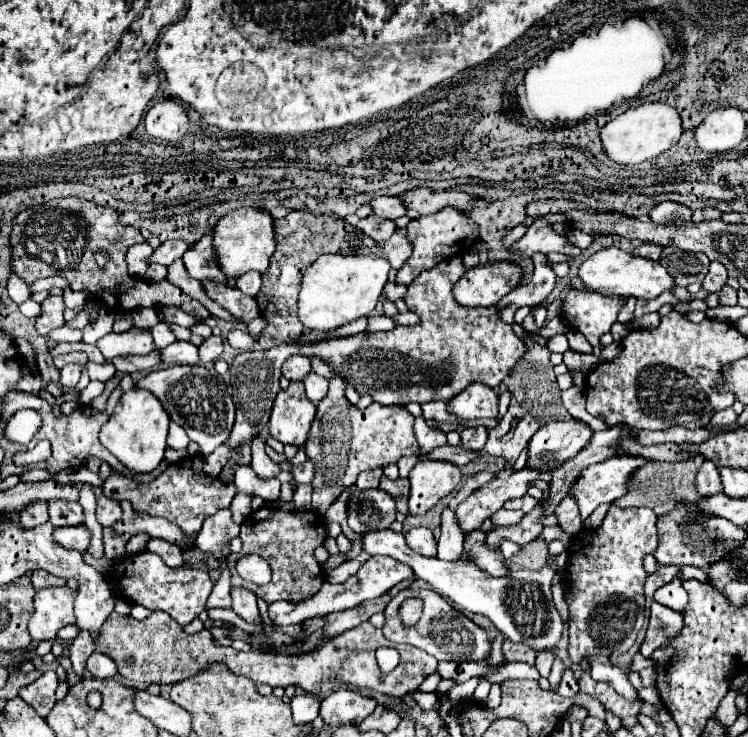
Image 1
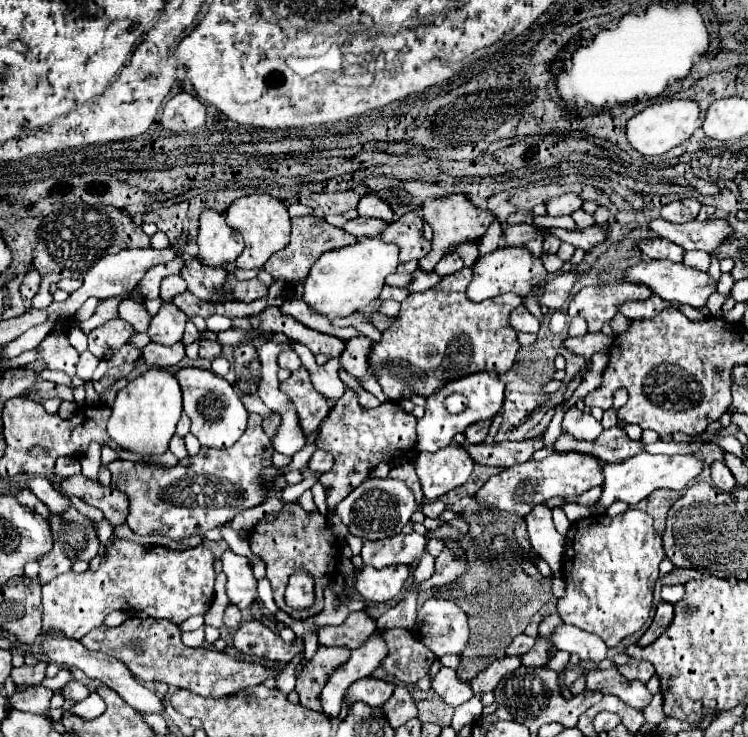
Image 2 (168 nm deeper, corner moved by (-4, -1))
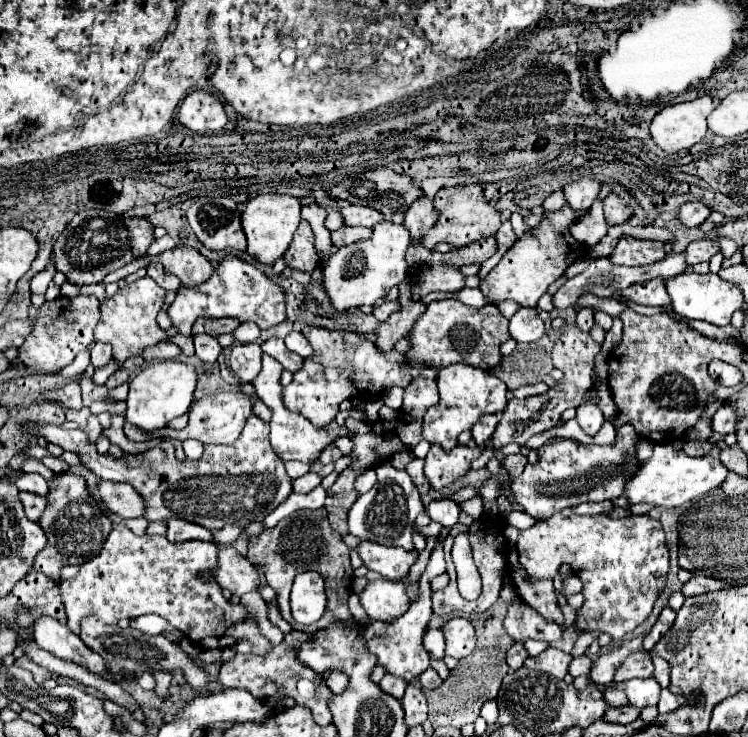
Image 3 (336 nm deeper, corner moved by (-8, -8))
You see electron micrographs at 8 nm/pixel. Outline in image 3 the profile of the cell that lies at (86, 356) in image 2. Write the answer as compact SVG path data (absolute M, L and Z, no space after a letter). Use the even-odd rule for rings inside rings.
M96 342L94 350L92 350L92 366L100 368L104 366L108 360L112 358L112 346L104 344L104 342Z

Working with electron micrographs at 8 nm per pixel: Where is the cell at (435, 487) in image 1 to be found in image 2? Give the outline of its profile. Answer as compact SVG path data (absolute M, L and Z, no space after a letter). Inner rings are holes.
M462 445L444 447L438 453L420 453L416 457L416 473L428 501L464 485L472 473L472 461Z

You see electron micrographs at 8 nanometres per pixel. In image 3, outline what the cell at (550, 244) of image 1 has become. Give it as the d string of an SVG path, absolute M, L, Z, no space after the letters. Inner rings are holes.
M580 178L580 180L566 184L564 186L566 204L574 206L574 210L590 208L592 202L596 200L598 192L600 192L600 186L602 186L602 182L598 182L594 178Z

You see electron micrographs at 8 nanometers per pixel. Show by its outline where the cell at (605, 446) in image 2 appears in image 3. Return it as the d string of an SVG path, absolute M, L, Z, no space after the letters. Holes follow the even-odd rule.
M516 454L516 456L508 456L506 460L504 460L504 466L506 466L506 472L510 474L510 482L514 480L514 478L518 478L522 472L524 472L524 466L528 464L528 460L526 460L526 456L524 454Z

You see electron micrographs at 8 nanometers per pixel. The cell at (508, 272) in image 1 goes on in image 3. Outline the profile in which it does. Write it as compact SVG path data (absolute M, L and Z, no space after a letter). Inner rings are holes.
M564 204L556 212L544 210L542 222L538 226L530 228L528 232L524 232L514 242L514 246L502 256L502 260L490 270L490 274L480 282L480 290L484 292L484 296L492 302L510 298L510 300L518 302L520 306L534 308L538 304L538 300L544 296L546 288L550 284L554 284L572 262L588 256L588 246L580 244L568 232L570 226L576 224L586 214L588 214L588 210L574 210L568 204Z

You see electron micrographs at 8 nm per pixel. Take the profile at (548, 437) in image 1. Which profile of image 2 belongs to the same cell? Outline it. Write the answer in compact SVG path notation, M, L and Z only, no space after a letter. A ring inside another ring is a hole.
M568 409L562 421L562 433L572 435L578 441L594 441L602 433L602 423L596 421L588 411L580 409Z

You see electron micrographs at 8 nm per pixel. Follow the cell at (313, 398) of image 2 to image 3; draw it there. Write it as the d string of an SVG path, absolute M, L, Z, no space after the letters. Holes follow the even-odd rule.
M306 326L302 334L312 344L314 354L304 360L298 372L294 372L294 380L282 390L282 402L288 410L308 418L314 426L332 422L342 400L358 398L362 394L366 398L380 398L386 390L394 386L406 388L412 382L412 368L404 360L388 360L386 354L378 350L374 334L338 332L316 326Z

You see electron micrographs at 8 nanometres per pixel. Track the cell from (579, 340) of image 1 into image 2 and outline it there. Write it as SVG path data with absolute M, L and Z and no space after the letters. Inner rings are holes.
M572 319L570 321L570 327L568 327L568 337L582 337L586 335L588 329L586 329L586 321L584 319Z

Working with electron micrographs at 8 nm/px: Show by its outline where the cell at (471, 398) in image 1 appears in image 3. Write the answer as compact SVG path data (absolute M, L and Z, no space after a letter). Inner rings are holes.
M446 366L438 370L436 376L440 402L426 410L422 436L428 442L438 442L444 450L458 444L458 434L470 430L484 414L500 414L506 408L506 384L496 378L490 370L478 370L474 366Z

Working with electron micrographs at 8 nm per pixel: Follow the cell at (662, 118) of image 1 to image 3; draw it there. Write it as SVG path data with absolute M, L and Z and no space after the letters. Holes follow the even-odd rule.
M710 96L666 106L652 120L650 134L664 152L678 152L690 148L706 136L706 118L712 110L714 98Z

